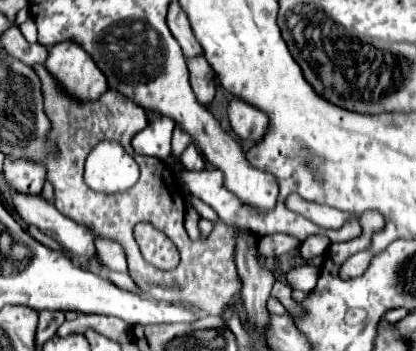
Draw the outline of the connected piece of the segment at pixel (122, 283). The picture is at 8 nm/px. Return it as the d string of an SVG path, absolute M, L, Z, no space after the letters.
M105 272L105 276L115 284L115 286L119 286L119 288L125 288L125 290L135 290L135 292L139 292L139 288L135 286L135 282L131 280L131 276L129 274L117 274L117 272Z

